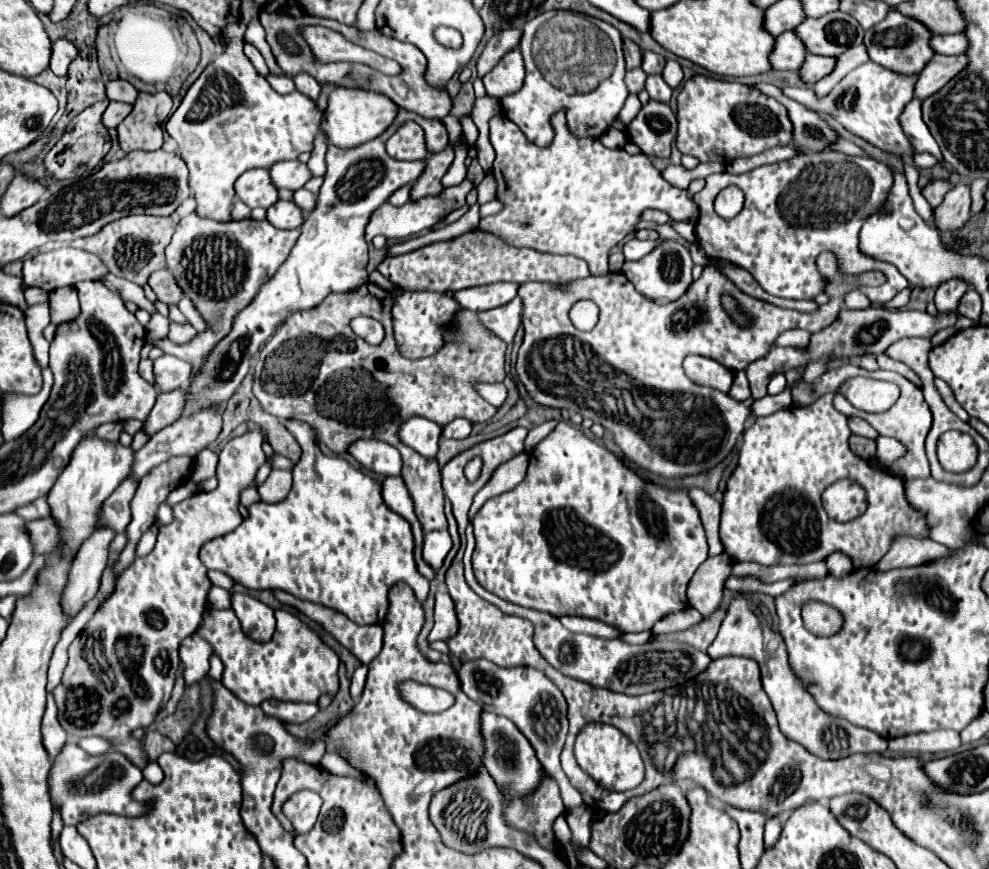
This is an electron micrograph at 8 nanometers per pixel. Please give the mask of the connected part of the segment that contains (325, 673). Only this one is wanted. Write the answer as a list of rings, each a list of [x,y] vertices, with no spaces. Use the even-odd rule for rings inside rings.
[[[208,609],[198,627],[198,635],[206,639],[224,663],[222,685],[248,705],[260,705],[266,699],[306,701],[314,703],[322,693],[338,691],[338,655],[320,641],[320,637],[298,617],[276,611],[276,631],[270,641],[258,643],[244,635],[232,609]]]

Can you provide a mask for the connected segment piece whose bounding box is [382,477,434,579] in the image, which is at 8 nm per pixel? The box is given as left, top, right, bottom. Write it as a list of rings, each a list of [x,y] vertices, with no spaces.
[[[386,477],[382,483],[382,495],[384,501],[388,503],[388,507],[392,511],[396,511],[398,515],[402,515],[414,533],[414,541],[416,541],[416,549],[414,549],[414,559],[418,565],[418,571],[426,577],[426,579],[434,579],[434,571],[432,567],[428,567],[428,563],[424,563],[422,559],[422,541],[424,541],[424,533],[422,533],[422,525],[414,513],[414,503],[412,497],[404,485],[404,481],[400,477]]]

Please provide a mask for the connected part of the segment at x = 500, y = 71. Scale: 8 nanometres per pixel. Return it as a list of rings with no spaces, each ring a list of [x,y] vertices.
[[[514,47],[512,51],[508,51],[500,59],[500,63],[488,75],[482,77],[482,81],[484,81],[486,95],[494,99],[502,99],[504,95],[516,93],[524,83],[524,63],[522,63],[520,49]]]

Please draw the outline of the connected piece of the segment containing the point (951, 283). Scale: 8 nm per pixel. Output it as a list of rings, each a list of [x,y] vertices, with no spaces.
[[[948,279],[936,289],[934,303],[938,311],[954,311],[960,297],[968,291],[968,283],[964,279]]]

